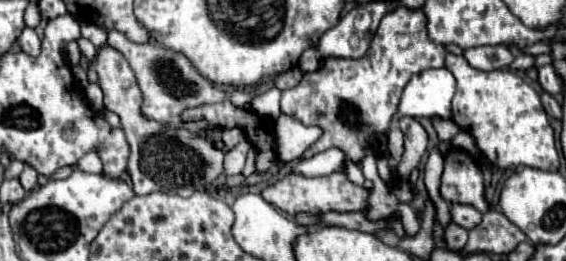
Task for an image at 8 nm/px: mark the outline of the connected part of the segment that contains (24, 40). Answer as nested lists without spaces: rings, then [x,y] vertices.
[[[24,28],[24,32],[18,38],[18,44],[30,56],[38,56],[40,54],[40,38],[32,28]]]

